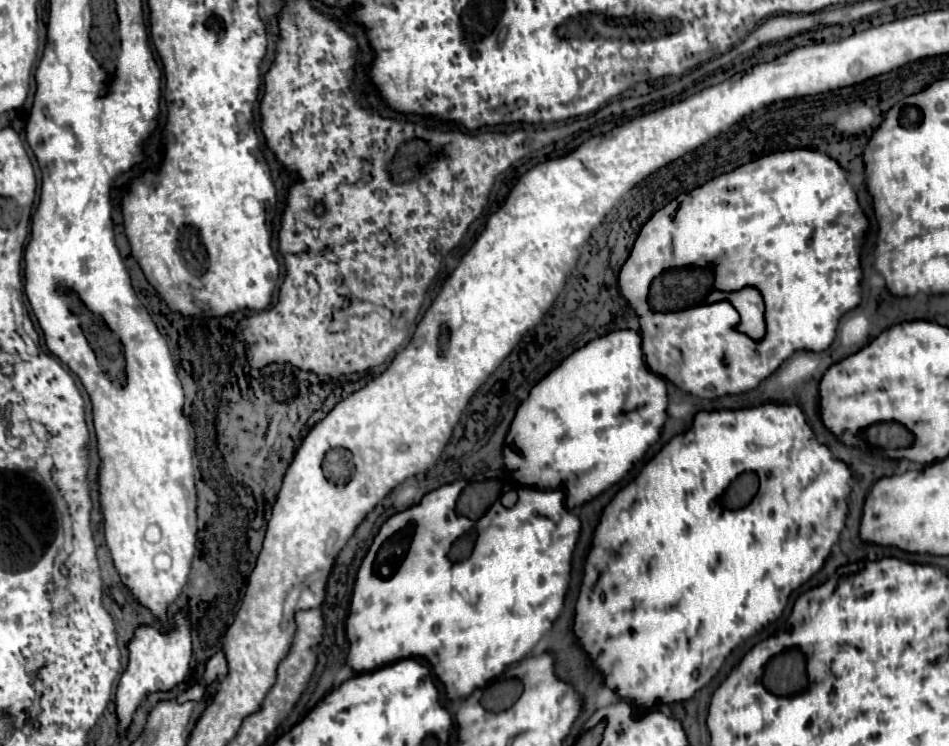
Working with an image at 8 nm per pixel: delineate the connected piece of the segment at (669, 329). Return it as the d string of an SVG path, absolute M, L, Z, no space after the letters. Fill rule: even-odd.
M793 149L765 155L681 195L681 199L673 203L673 215L665 207L643 225L631 255L619 273L621 295L639 315L639 331L643 333L643 351L649 369L687 393L715 399L755 389L759 381L769 377L795 351L825 351L835 337L841 315L855 309L861 301L861 245L867 231L869 221L857 201L855 189L847 181L845 169L823 151ZM685 265L713 265L715 287L721 291L739 291L743 287L759 289L765 301L763 339L755 341L737 331L739 313L729 301L717 301L711 303L711 307L691 307L677 313L651 311L647 303L651 281L669 267Z

